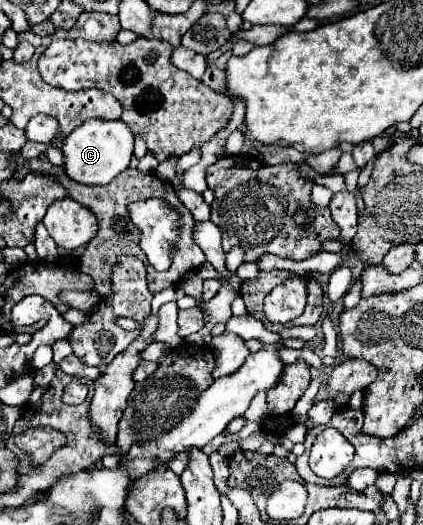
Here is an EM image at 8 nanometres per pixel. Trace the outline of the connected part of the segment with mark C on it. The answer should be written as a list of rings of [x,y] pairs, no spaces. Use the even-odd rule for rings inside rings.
[[[91,119],[85,121],[81,127],[71,131],[61,147],[65,157],[65,173],[87,185],[107,185],[113,177],[125,171],[133,159],[133,139],[135,135],[131,129],[121,121],[107,121],[107,119]]]

